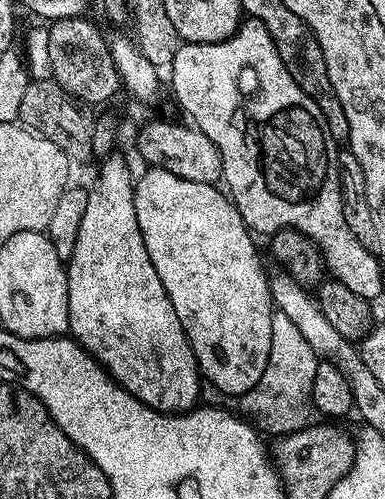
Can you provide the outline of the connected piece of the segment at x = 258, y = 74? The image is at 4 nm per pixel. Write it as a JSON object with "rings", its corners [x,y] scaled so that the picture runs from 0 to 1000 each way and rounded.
{"rings":[[[642,34],[608,68],[577,84],[499,84],[475,90],[457,104],[452,126],[436,134],[436,148],[455,200],[483,218],[486,232],[504,242],[496,246],[522,269],[540,273],[540,281],[551,281],[551,289],[566,299],[577,323],[574,363],[590,383],[623,369],[665,365],[826,365],[826,333],[847,333],[847,301],[826,301],[826,285],[862,281],[862,265],[852,265],[852,248],[842,248],[842,232],[823,208],[784,182],[769,160],[758,160],[758,152],[748,152],[748,136],[738,136],[738,120],[727,120],[706,72],[696,72],[696,56],[686,56],[686,48],[675,48],[662,36]]]}

